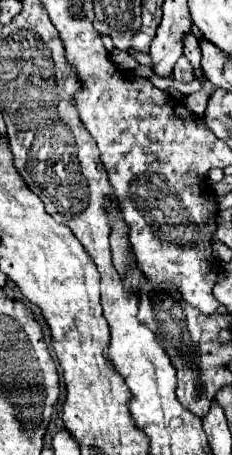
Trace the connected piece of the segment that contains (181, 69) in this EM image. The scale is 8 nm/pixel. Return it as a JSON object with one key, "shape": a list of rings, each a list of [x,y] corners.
{"shape":[[[184,56],[176,62],[172,78],[178,80],[178,82],[192,82],[194,80],[194,70],[192,70],[192,66],[186,66],[186,58]]]}

